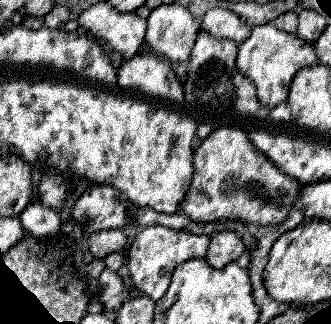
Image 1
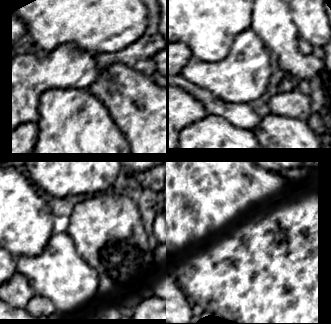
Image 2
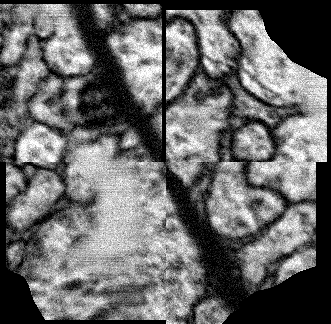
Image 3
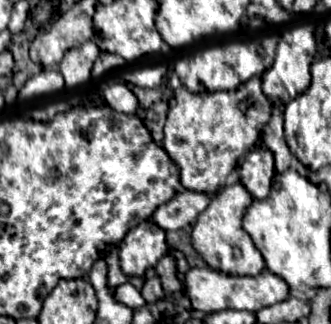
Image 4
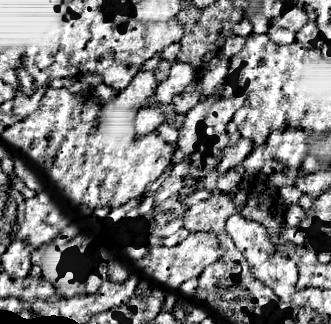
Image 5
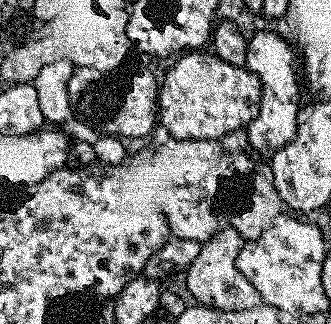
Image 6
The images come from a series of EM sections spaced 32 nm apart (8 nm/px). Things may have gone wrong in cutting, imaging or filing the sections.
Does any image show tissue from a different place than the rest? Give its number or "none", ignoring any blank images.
5

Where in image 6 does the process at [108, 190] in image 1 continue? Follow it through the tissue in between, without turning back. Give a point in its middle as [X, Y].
[140, 297]

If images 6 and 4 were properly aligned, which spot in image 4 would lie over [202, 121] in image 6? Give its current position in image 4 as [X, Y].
[215, 69]

